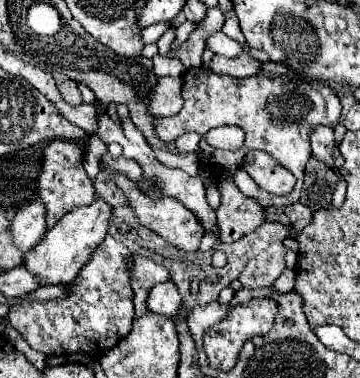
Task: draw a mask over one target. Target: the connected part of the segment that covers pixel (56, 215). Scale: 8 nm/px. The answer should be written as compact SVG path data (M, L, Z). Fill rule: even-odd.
M51 140L43 148L41 156L41 170L37 172L37 180L33 186L37 186L37 198L43 202L47 216L47 228L55 226L61 216L71 212L77 206L87 206L91 204L91 192L93 192L93 182L83 170L83 158L85 150L73 142L73 140Z

